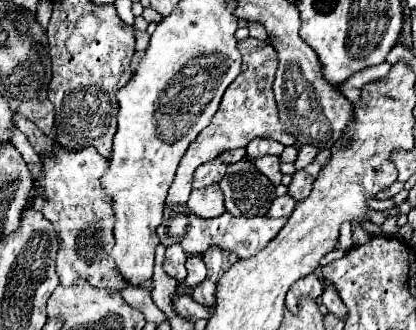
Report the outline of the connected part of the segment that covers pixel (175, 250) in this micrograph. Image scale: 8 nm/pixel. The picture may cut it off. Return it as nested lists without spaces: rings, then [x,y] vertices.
[[[173,244],[173,246],[169,246],[167,252],[165,252],[165,264],[163,264],[163,268],[165,268],[165,272],[167,272],[169,276],[173,276],[175,280],[185,280],[185,276],[187,276],[185,260],[187,260],[185,250],[183,250],[179,244]]]

